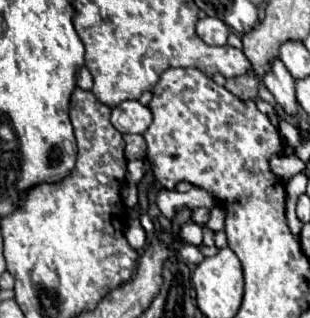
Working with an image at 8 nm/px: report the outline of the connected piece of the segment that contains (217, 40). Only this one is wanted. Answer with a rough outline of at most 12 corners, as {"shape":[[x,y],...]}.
{"shape":[[201,18],[197,34],[209,46],[225,46],[229,26]]}

